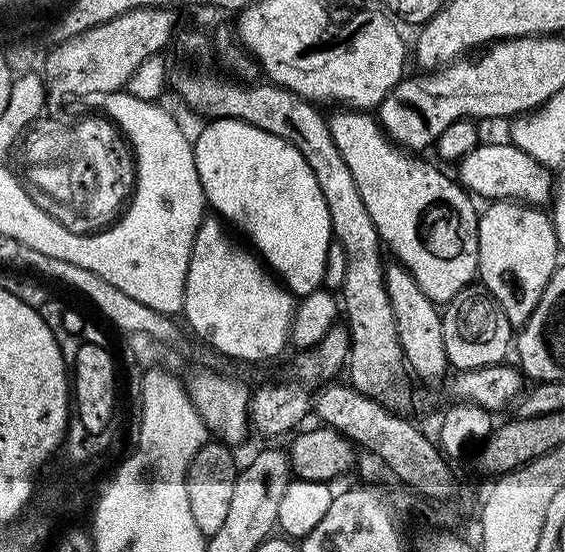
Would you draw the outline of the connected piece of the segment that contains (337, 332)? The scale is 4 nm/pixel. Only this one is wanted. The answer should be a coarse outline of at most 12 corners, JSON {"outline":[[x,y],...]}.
{"outline":[[337,323],[251,397],[261,433],[296,430],[349,360]]}

